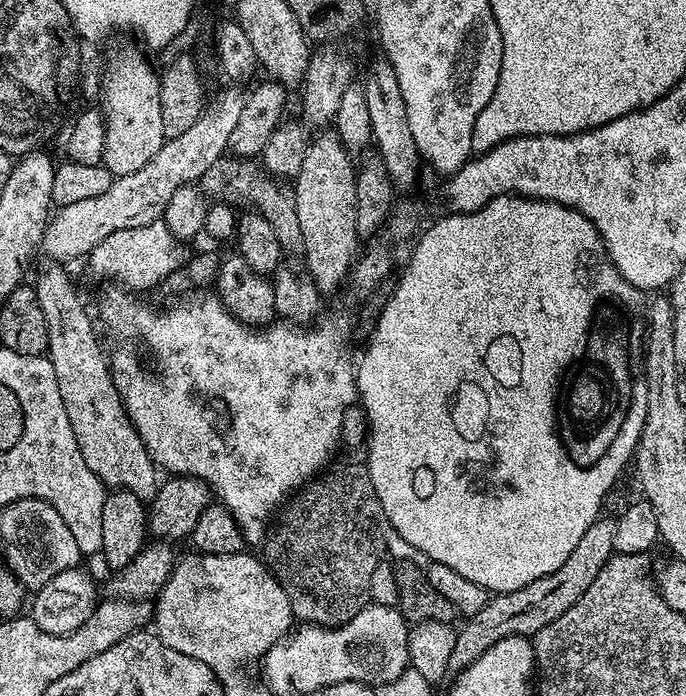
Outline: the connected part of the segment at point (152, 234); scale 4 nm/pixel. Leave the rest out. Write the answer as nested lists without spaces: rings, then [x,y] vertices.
[[[163,219],[146,226],[134,226],[130,230],[118,230],[110,238],[102,238],[98,246],[86,257],[88,268],[100,280],[112,280],[117,285],[137,294],[144,294],[147,288],[167,281],[175,272],[181,271],[184,252],[177,238],[170,234]]]

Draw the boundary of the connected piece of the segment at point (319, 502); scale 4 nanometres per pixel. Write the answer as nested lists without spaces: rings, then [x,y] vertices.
[[[360,463],[330,468],[323,473],[324,477],[321,475],[313,479],[310,486],[287,501],[286,507],[279,513],[276,533],[274,528],[262,544],[263,559],[272,569],[272,576],[280,583],[282,590],[286,590],[293,617],[301,625],[317,628],[342,626],[371,601],[370,578],[374,575],[374,566],[385,559],[384,547],[390,537],[390,525],[368,477],[367,467]]]

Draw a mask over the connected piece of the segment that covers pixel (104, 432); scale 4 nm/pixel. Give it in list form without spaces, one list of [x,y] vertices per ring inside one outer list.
[[[56,262],[47,266],[49,268],[42,269],[40,277],[34,280],[34,287],[38,294],[38,306],[42,306],[42,315],[46,317],[46,355],[54,366],[58,394],[62,394],[66,418],[70,418],[70,430],[74,430],[74,438],[78,438],[78,450],[82,450],[86,466],[98,474],[105,489],[129,492],[140,500],[151,501],[157,492],[158,469],[114,386],[106,348],[98,335],[93,313],[91,316],[84,309],[76,284],[64,269],[67,267]]]

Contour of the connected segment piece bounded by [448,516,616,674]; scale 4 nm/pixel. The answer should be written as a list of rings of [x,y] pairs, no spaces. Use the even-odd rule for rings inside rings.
[[[600,516],[586,528],[581,541],[574,546],[565,562],[544,578],[535,579],[529,585],[519,590],[497,593],[493,595],[486,606],[478,614],[469,617],[464,626],[457,631],[454,650],[450,654],[449,673],[459,674],[474,663],[482,654],[504,637],[533,637],[543,626],[554,622],[559,615],[564,614],[590,588],[598,573],[615,553],[614,533],[615,517]]]

